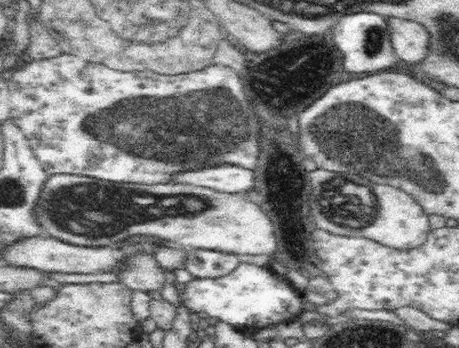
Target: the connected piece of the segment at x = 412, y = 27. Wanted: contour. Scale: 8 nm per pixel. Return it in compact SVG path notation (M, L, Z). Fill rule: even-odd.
M384 16L388 24L390 45L398 59L404 63L422 62L428 53L430 34L425 26L402 18Z

